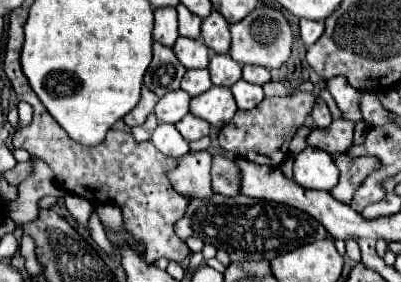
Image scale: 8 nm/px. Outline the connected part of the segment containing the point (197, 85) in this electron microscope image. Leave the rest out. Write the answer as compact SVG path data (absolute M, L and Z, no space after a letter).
M187 70L181 80L181 90L185 90L189 96L199 96L211 88L209 70Z

